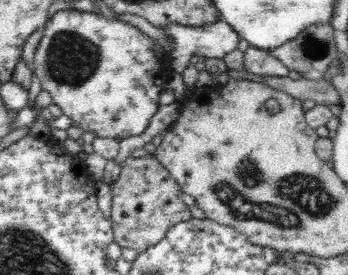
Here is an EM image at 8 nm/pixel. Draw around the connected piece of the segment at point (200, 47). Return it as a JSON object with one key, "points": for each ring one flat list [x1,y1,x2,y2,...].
{"points":[[215,19,215,21,205,21,205,23,199,23,199,25,183,25,178,21,165,21,161,25,155,25,161,27,161,31,167,35,167,47,169,52,167,55,172,59,172,71,182,73,185,65,191,61,201,57,215,57,215,59,221,59,224,55,227,55,229,51,237,48,239,42,239,36,231,29,231,26,227,25,223,20]]}

